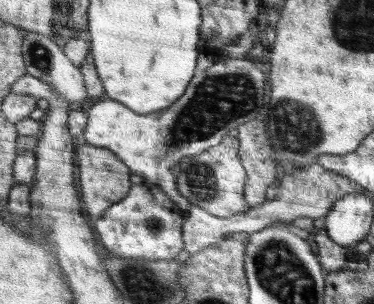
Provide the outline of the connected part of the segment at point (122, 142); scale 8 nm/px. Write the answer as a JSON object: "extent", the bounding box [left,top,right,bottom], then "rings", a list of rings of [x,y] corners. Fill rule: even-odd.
{"extent":[83,58,265,214],"rings":[[[248,58],[215,61],[205,71],[198,71],[196,77],[188,83],[183,97],[177,99],[165,110],[140,114],[117,100],[109,98],[99,100],[89,109],[83,135],[87,144],[109,148],[114,151],[135,174],[141,174],[150,183],[157,184],[171,199],[180,205],[181,212],[187,214],[190,203],[176,188],[172,173],[173,167],[177,167],[179,161],[183,161],[189,156],[204,153],[210,147],[220,145],[225,135],[229,133],[229,129],[238,129],[244,123],[257,119],[259,117],[257,113],[263,107],[263,95],[265,95],[265,75],[261,73],[257,63]]]}

